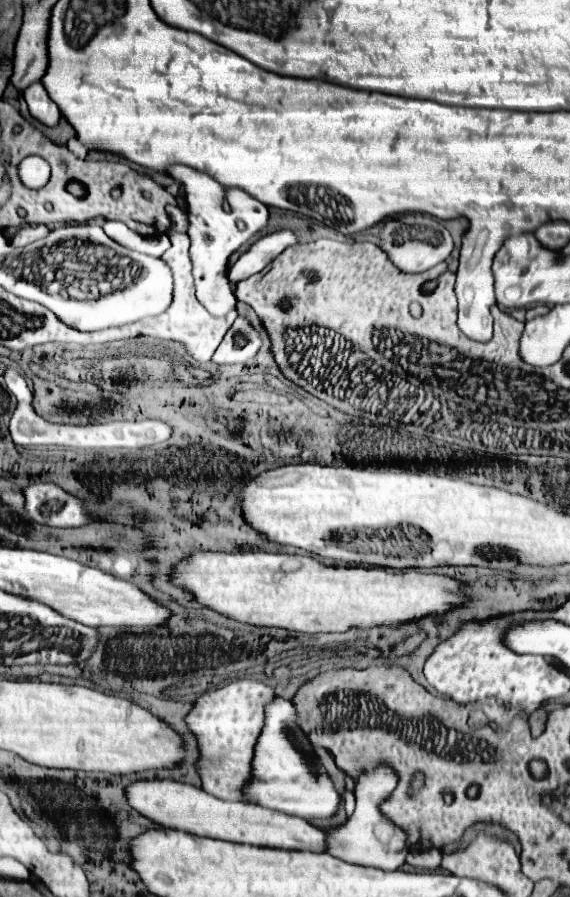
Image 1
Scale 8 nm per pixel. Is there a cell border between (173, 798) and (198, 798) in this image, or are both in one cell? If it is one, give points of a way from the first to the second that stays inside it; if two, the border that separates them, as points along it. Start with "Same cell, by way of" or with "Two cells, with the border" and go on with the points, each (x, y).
Same cell, by way of (185, 798)

